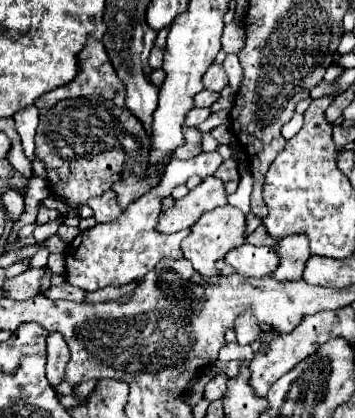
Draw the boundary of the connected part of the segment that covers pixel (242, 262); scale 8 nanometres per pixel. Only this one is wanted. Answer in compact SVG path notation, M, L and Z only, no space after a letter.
M244 244L234 250L230 250L224 258L228 266L234 268L236 274L248 276L248 278L262 278L274 272L278 266L278 256L270 246L254 246Z

